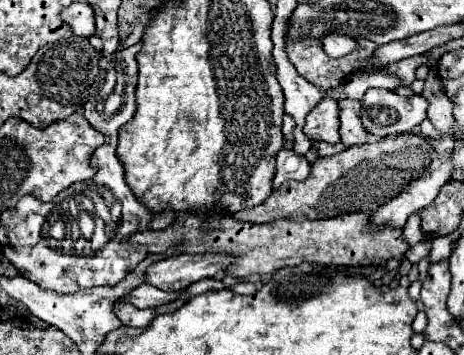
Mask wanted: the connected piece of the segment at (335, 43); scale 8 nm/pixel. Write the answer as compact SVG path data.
M338 33L326 35L324 41L322 41L322 45L324 45L324 51L326 51L328 57L344 57L344 55L352 53L358 47L358 43L354 39L338 35Z

